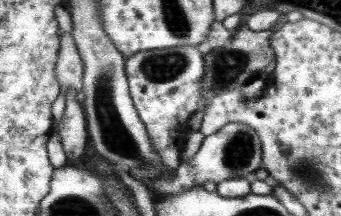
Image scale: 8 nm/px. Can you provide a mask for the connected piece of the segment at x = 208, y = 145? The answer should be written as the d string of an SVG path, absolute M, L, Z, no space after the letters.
M228 123L222 129L216 130L215 134L206 136L200 150L192 155L190 161L180 163L176 169L175 179L165 180L164 178L158 178L152 180L152 185L159 194L166 193L173 196L187 192L194 184L204 185L207 181L213 181L217 184L228 178L252 178L254 171L261 167L261 163L261 141L256 135L256 131L244 123Z

